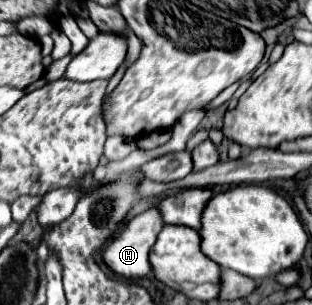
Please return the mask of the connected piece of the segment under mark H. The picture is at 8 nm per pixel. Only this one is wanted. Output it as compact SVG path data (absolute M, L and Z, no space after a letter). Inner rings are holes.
M149 208L137 216L133 216L131 220L127 220L125 228L115 234L115 238L103 246L101 250L101 262L103 266L107 266L113 274L123 276L127 280L137 280L137 278L145 278L151 274L151 266L149 266L149 250L157 240L159 230L163 228L163 222L159 218L159 212L155 208Z

